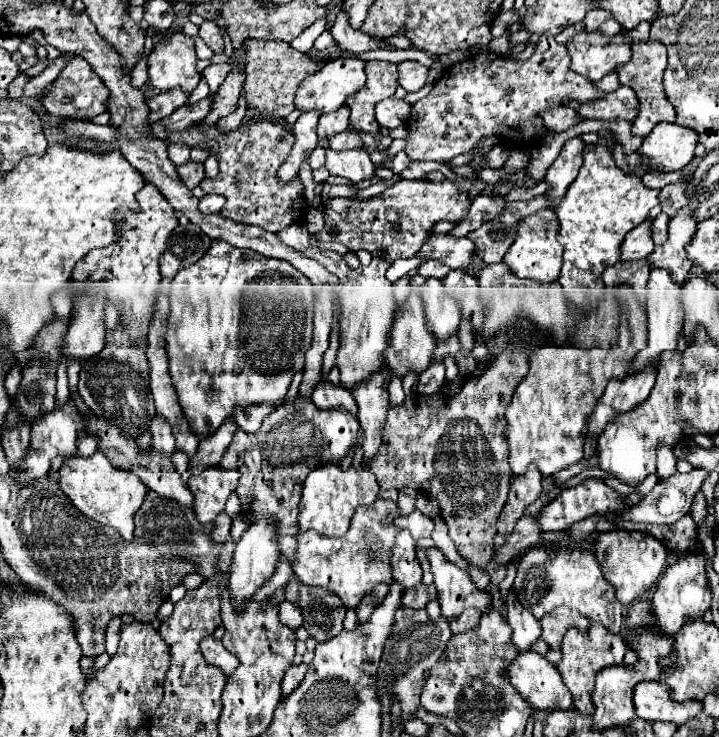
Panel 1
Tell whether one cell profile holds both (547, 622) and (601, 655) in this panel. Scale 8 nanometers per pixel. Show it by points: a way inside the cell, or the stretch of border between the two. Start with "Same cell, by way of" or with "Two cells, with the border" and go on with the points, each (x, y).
Two cells, with the border (560, 649), (562, 638), (571, 627), (579, 628), (581, 631), (588, 631), (591, 623)

